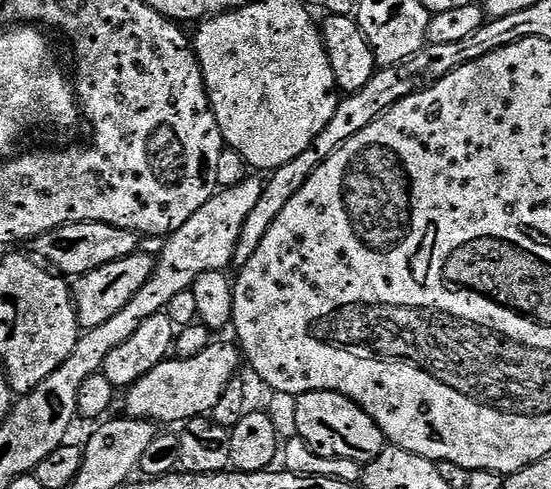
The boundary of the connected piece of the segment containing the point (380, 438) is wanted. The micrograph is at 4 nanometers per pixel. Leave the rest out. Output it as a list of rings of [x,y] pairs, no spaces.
[[[330,391],[302,393],[297,397],[297,433],[311,449],[323,457],[337,457],[367,463],[386,448],[384,431],[349,397]]]

